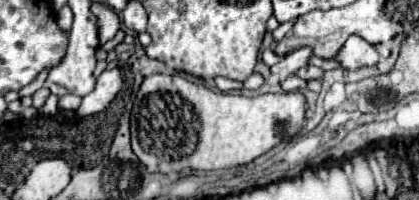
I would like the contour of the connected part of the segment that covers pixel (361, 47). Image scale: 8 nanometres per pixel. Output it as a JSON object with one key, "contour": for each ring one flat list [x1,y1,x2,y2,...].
{"contour":[[350,36,338,50,338,56,334,56,334,60,344,70,358,70,362,66,374,66,378,62,378,58,380,56,378,56,376,48,360,36]]}

